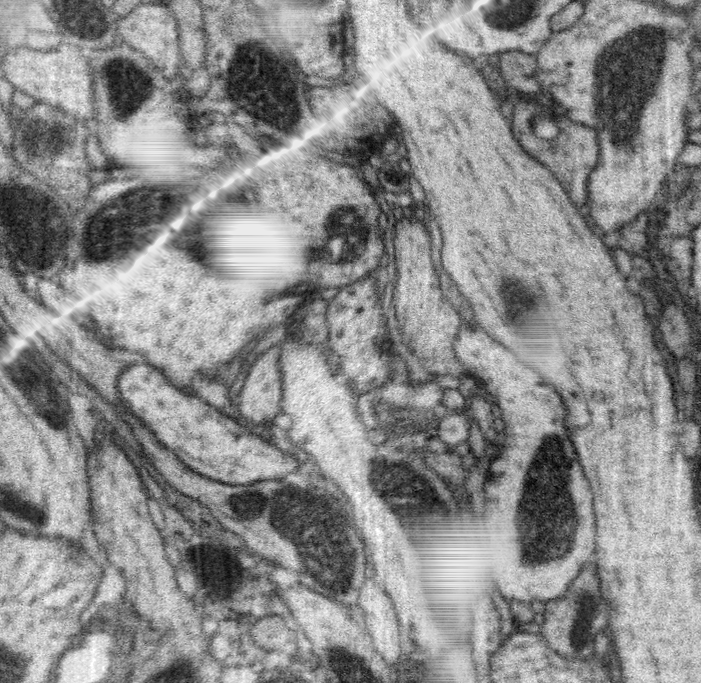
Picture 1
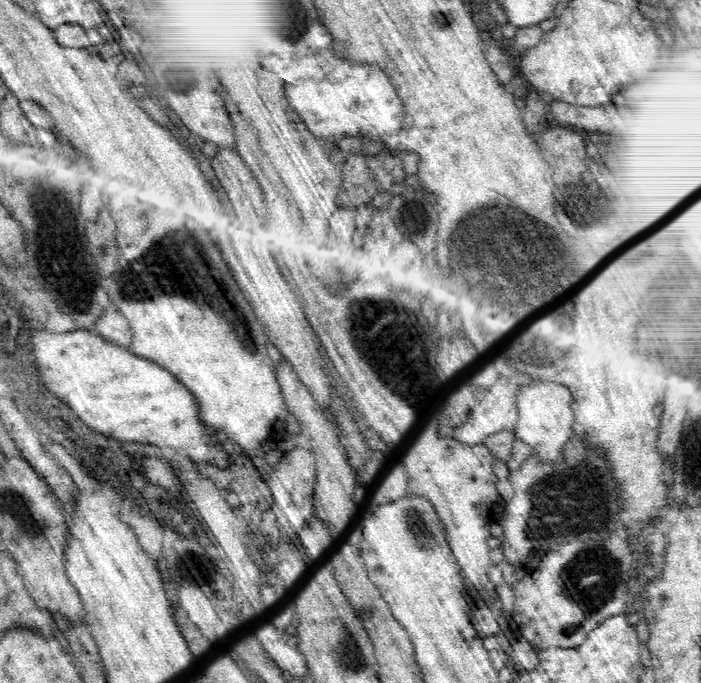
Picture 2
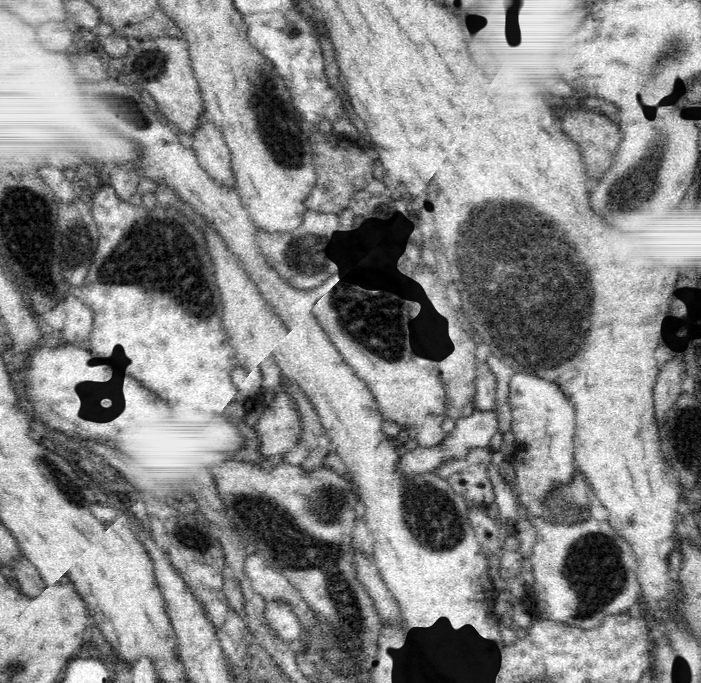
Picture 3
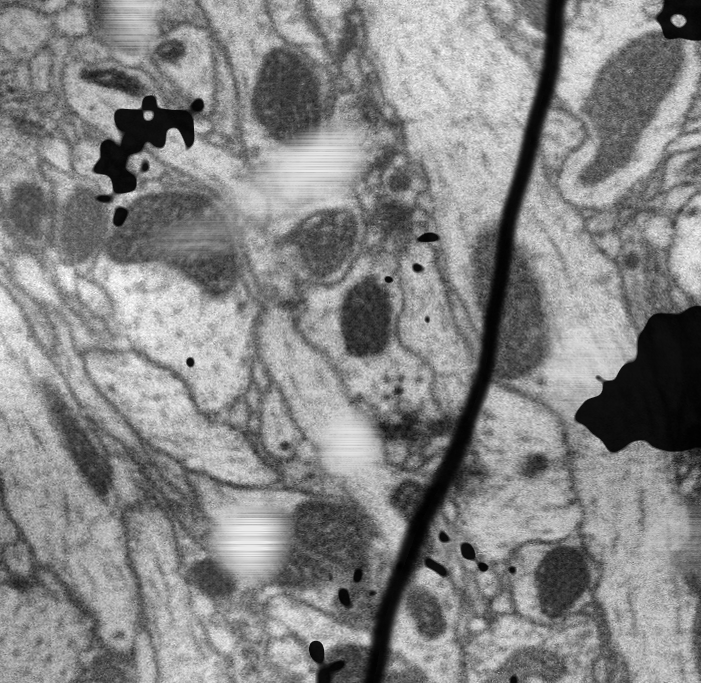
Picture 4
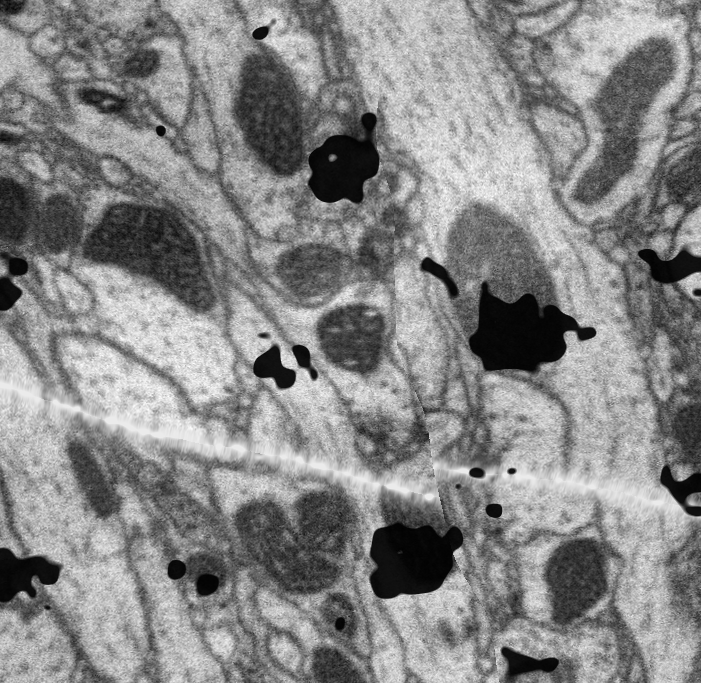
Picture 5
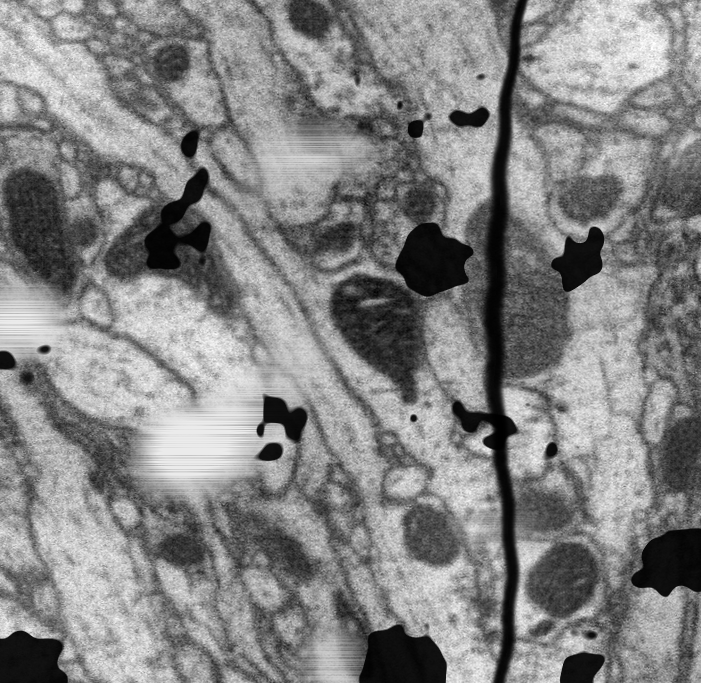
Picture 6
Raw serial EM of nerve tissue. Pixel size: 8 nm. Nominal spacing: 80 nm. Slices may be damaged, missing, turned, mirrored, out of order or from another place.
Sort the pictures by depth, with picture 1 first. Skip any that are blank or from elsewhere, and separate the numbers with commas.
1, 4, 5, 3, 6, 2

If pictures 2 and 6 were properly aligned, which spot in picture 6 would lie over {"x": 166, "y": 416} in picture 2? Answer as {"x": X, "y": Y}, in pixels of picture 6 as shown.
{"x": 149, "y": 401}

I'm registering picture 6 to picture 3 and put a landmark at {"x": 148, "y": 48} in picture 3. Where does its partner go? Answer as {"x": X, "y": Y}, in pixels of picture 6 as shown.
{"x": 162, "y": 38}

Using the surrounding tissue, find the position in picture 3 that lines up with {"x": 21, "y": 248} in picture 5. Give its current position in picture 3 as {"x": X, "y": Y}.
{"x": 35, "y": 269}

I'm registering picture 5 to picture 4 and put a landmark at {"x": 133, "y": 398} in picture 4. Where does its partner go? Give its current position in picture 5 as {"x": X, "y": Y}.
{"x": 117, "y": 396}

